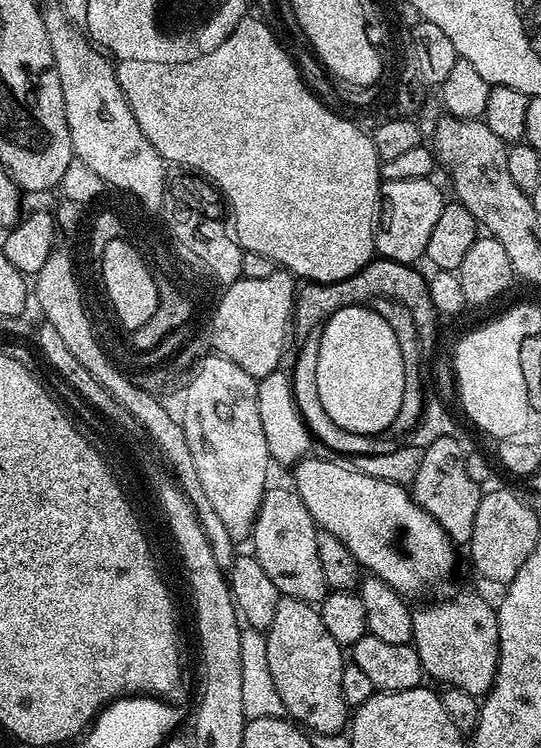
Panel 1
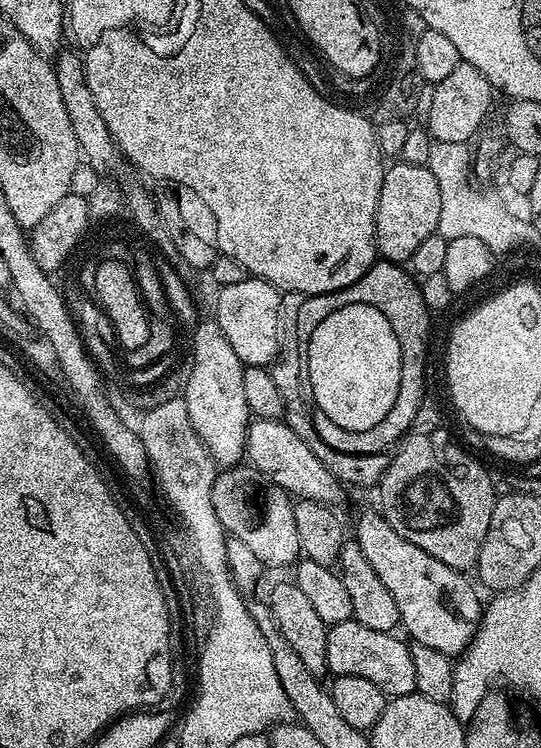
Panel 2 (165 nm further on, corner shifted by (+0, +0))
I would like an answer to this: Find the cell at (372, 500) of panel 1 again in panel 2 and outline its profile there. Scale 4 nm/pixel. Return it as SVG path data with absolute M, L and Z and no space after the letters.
M253 419L248 426L248 446L246 456L251 467L264 475L271 484L276 484L283 488L285 492L301 500L316 500L325 505L335 505L336 488L338 481L318 458L314 458L314 453L290 430L290 426L284 423L283 419L262 420Z

